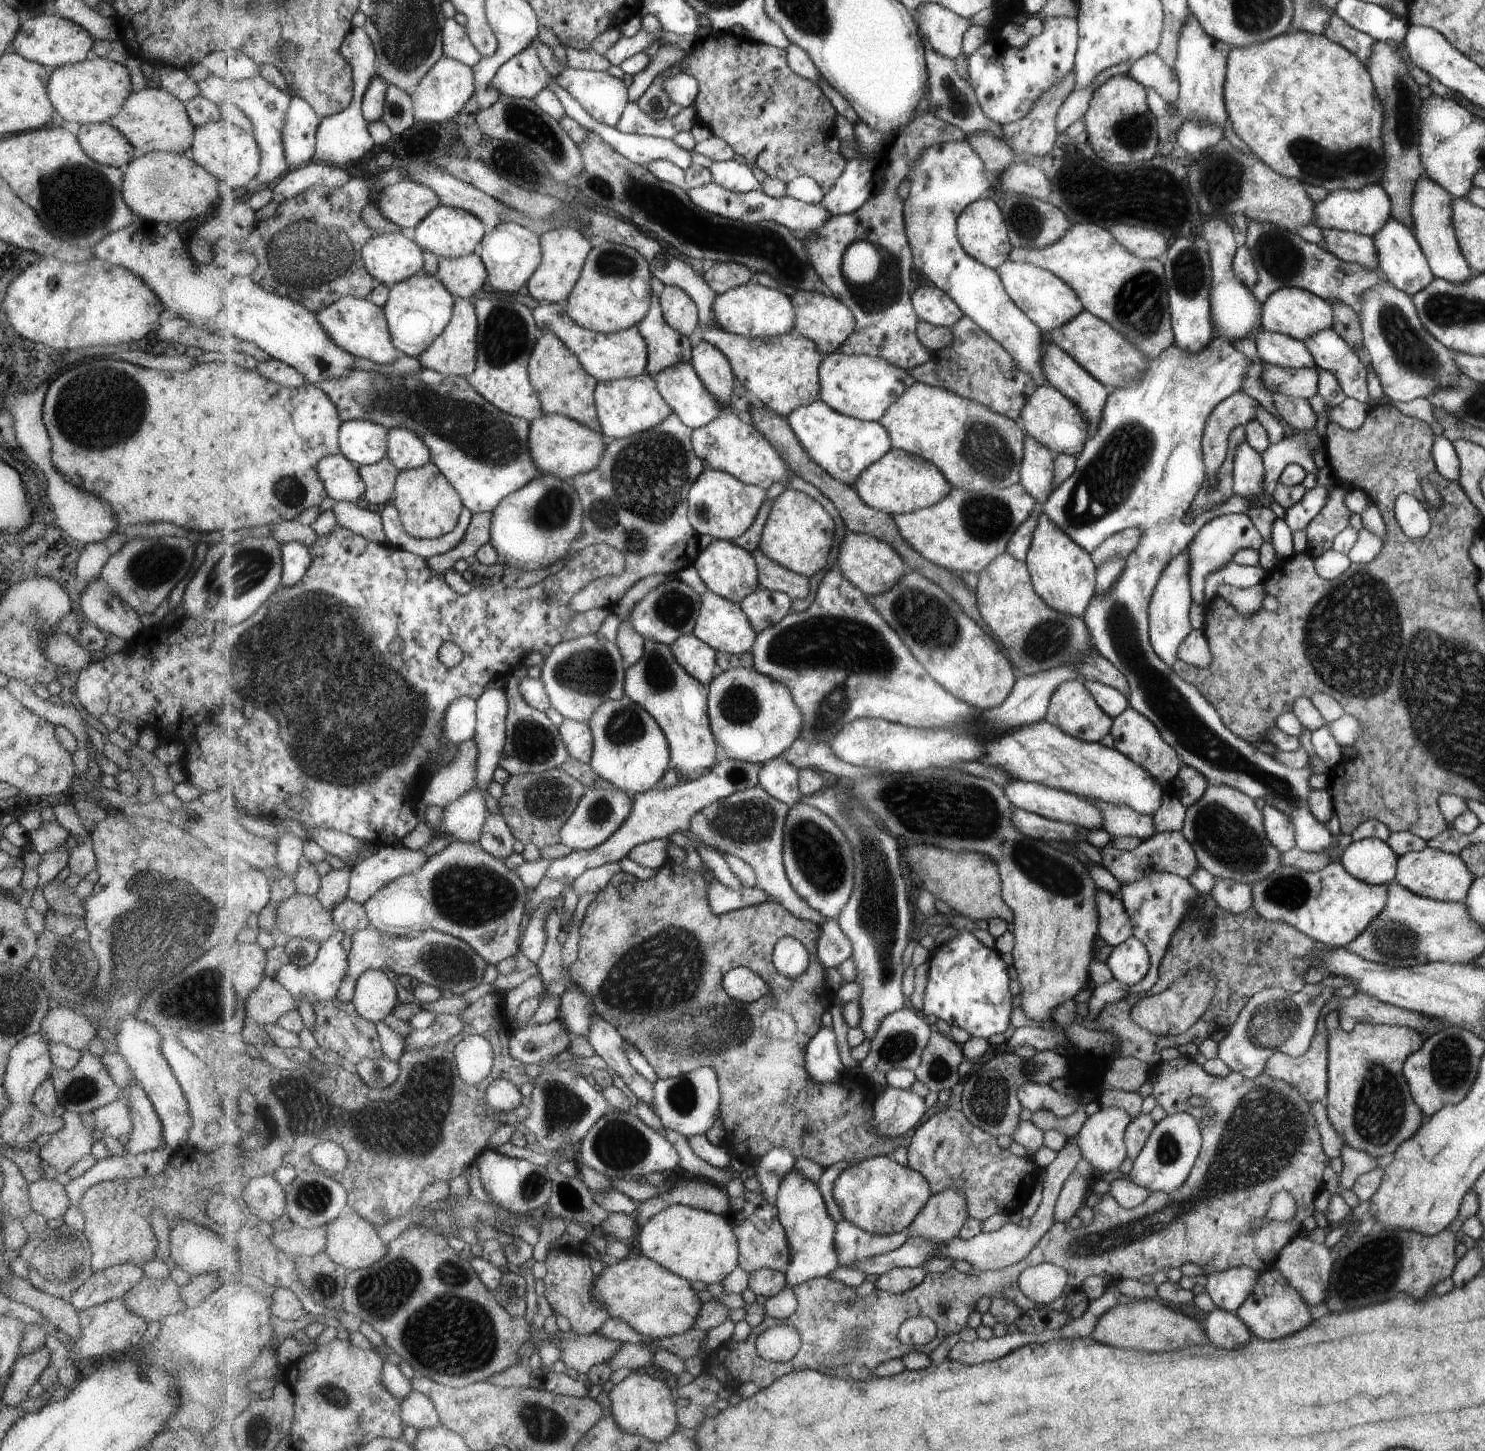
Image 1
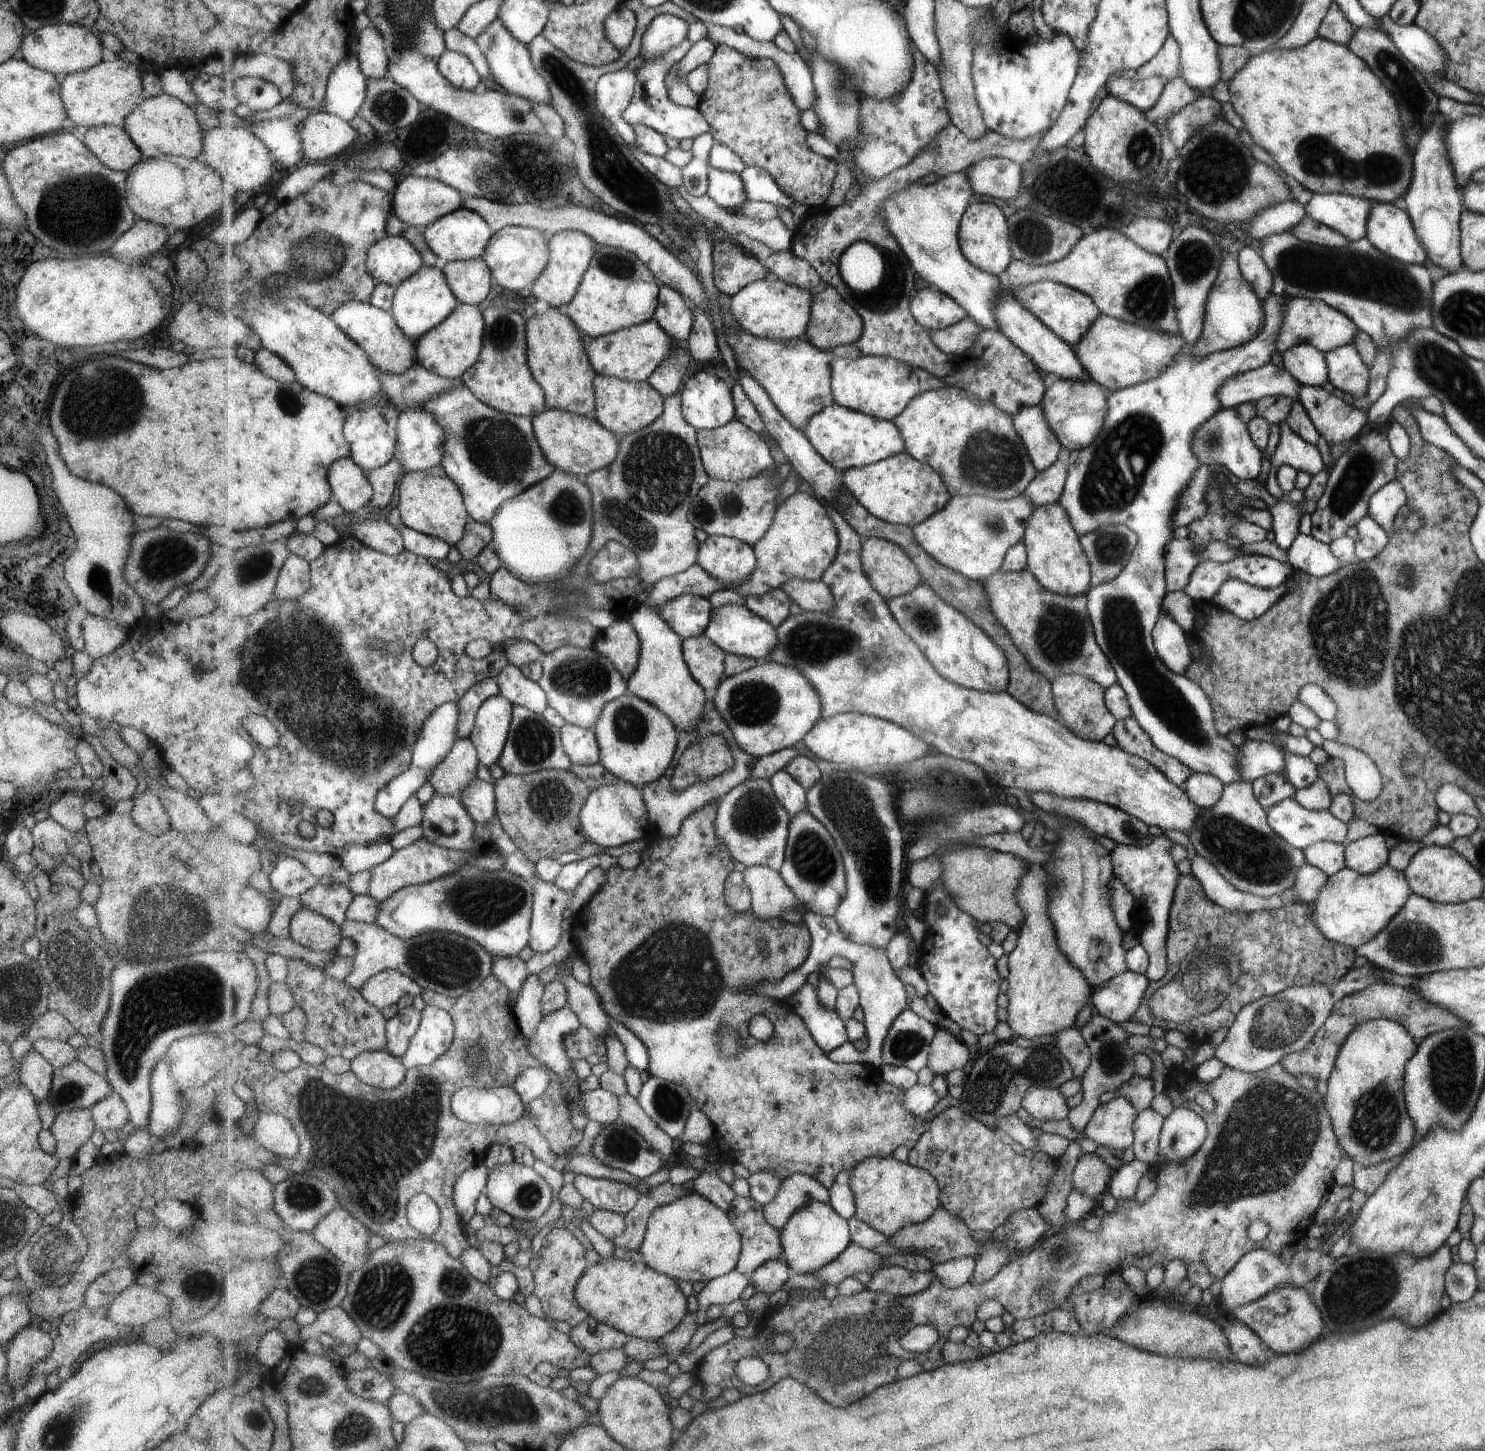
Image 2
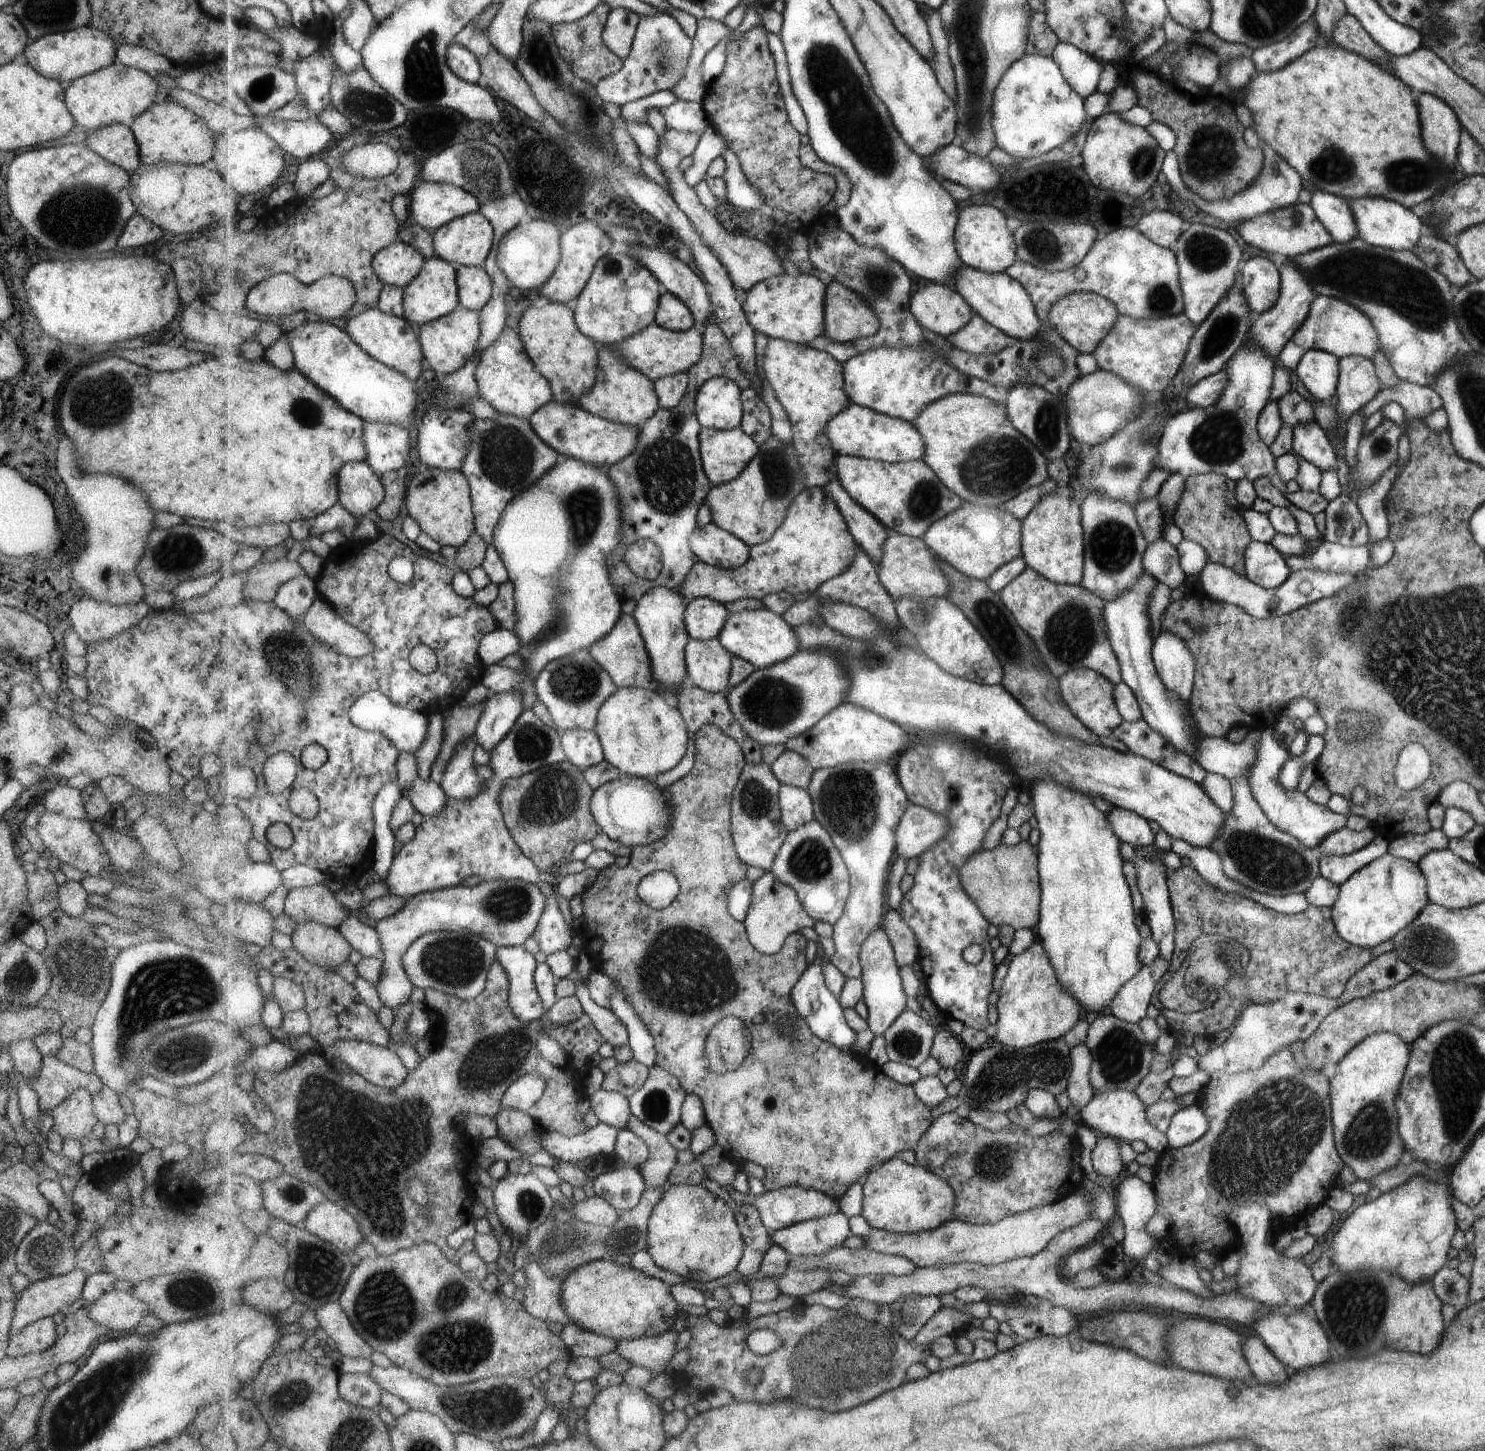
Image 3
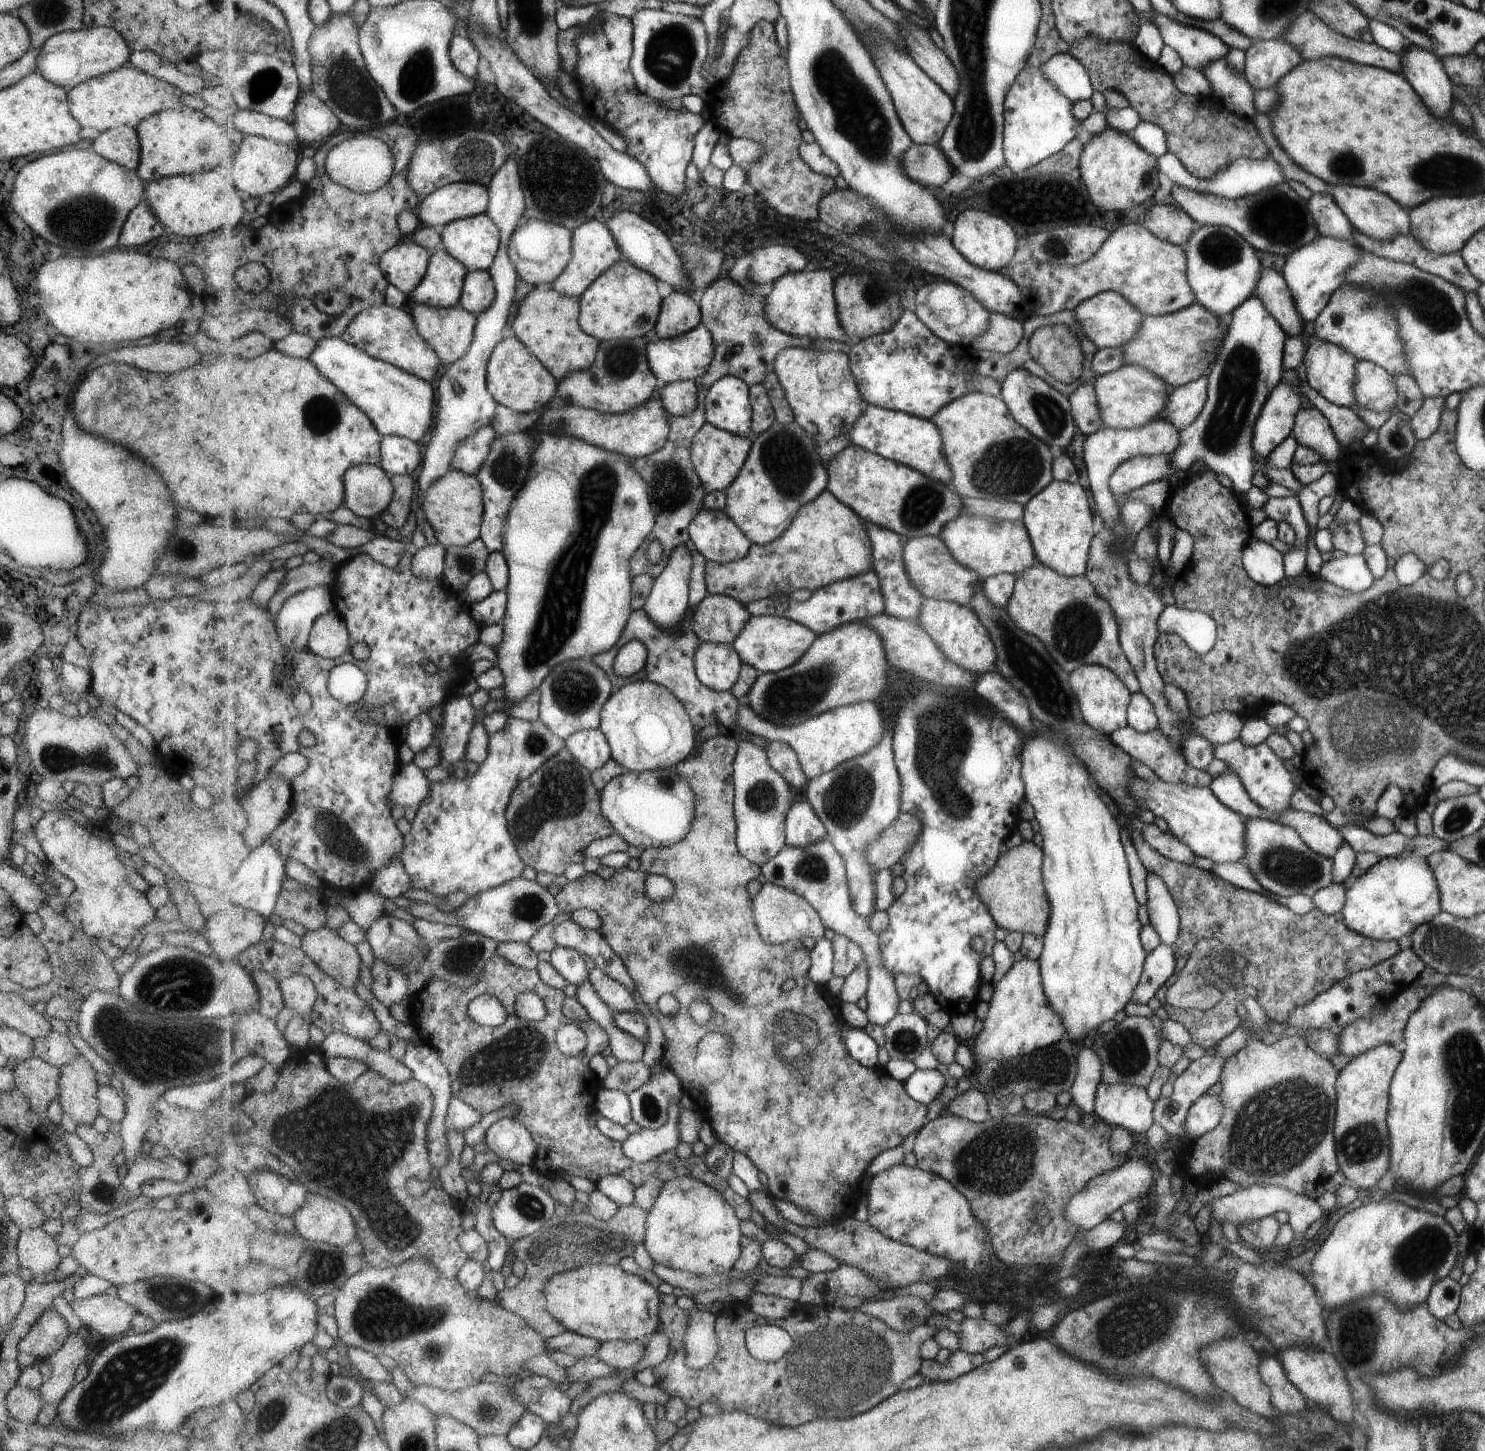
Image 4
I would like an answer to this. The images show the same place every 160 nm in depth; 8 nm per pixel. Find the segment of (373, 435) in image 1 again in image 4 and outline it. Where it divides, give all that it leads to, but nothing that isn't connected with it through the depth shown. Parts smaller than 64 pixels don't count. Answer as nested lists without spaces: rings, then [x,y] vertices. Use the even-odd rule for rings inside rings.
[[[385,435],[382,440],[382,466],[391,476],[411,475],[422,462],[421,446],[410,438]]]

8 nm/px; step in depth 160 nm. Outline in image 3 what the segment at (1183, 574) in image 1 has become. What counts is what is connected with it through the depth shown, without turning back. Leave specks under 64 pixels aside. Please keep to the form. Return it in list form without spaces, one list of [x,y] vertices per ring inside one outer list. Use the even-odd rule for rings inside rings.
[[[1160,631],[1154,638],[1151,654],[1166,689],[1187,703],[1192,693],[1194,662],[1183,641],[1174,634]]]

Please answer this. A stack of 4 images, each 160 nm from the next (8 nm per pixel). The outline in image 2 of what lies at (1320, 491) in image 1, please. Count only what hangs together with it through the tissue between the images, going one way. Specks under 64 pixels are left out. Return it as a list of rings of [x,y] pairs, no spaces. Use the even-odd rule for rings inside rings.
[[[1303,501],[1276,502],[1269,505],[1267,510],[1271,515],[1271,528],[1269,538],[1275,541],[1280,549],[1286,551],[1295,538],[1297,532],[1298,518],[1301,512],[1311,514],[1315,510],[1316,502]]]

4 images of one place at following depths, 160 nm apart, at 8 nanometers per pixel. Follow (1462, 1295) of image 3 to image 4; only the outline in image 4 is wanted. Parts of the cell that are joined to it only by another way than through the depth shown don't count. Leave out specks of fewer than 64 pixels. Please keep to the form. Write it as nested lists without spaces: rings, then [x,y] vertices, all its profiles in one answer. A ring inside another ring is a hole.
[[[1447,1277],[1434,1282],[1433,1288],[1430,1289],[1429,1296],[1426,1298],[1425,1305],[1436,1319],[1443,1321],[1447,1314],[1455,1312],[1459,1301],[1459,1284]]]

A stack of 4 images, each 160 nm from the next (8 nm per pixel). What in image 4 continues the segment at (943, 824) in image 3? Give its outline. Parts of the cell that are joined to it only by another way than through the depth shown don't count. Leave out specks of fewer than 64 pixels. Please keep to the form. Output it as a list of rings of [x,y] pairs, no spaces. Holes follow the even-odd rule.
[[[901,812],[898,820],[886,828],[886,832],[873,841],[866,850],[867,860],[875,870],[887,870],[901,862],[921,837],[922,820],[913,812]]]

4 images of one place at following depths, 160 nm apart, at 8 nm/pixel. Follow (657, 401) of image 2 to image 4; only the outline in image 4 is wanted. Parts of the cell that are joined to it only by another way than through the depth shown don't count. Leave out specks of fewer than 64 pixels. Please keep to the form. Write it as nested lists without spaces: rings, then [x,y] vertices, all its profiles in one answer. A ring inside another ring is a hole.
[[[649,336],[602,341],[594,365],[590,369],[575,371],[565,377],[558,384],[558,393],[549,406],[560,409],[567,404],[602,413],[619,414],[647,404],[661,387],[648,359],[649,343]]]

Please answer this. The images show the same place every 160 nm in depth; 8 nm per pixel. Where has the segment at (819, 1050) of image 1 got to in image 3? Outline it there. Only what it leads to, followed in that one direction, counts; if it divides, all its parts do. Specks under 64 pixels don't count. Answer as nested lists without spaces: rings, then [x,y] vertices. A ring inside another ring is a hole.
[[[816,955],[811,966],[808,966],[806,973],[803,974],[792,990],[793,1002],[819,1038],[844,1050],[852,1051],[851,1046],[857,1040],[857,1032],[848,1025],[844,1013],[845,1008],[842,1006],[839,997],[836,997],[827,986],[824,973],[825,963],[823,955]]]

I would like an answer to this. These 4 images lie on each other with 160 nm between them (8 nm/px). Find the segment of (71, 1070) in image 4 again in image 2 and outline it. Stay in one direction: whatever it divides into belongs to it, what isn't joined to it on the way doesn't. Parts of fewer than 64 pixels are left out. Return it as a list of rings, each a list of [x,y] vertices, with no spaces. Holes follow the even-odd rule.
[[[88,1108],[56,1113],[50,1132],[56,1140],[53,1156],[59,1161],[72,1159],[78,1148],[89,1140],[96,1129]]]

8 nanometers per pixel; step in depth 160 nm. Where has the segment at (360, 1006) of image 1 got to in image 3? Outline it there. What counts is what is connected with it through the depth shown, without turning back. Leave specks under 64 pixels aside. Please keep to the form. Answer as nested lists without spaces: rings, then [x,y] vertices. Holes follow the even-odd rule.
[[[517,879],[483,881],[473,887],[457,885],[440,891],[421,893],[407,899],[409,902],[403,907],[403,910],[400,910],[396,915],[381,919],[376,926],[384,952],[384,974],[376,988],[384,1006],[393,1010],[403,1006],[403,1004],[411,1004],[411,994],[415,988],[406,973],[402,958],[420,936],[433,931],[455,931],[487,938],[498,947],[522,945],[536,931],[548,903],[546,894],[538,884]]]

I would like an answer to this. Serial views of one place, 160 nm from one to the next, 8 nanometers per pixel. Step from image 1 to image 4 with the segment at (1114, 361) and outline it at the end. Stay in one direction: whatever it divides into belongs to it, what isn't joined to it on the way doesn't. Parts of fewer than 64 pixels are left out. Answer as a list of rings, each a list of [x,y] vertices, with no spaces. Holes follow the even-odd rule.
[[[1195,302],[1177,313],[1144,315],[1138,333],[1122,347],[1127,365],[1143,367],[1162,378],[1169,387],[1180,387],[1207,374],[1218,355],[1226,333],[1227,318],[1211,314],[1206,307]]]

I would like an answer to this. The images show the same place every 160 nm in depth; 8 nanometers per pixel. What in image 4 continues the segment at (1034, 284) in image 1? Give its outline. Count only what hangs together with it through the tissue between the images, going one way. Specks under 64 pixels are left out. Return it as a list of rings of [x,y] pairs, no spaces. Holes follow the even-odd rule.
[[[1103,291],[1081,301],[1073,310],[1085,336],[1089,337],[1096,348],[1122,347],[1138,333],[1144,315],[1137,310],[1122,294],[1115,291]]]

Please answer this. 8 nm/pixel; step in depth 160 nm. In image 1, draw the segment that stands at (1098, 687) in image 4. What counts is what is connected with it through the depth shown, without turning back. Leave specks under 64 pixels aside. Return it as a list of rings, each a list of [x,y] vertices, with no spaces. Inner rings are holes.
[[[1081,678],[1058,684],[1049,698],[1043,719],[1052,725],[1059,726],[1065,734],[1073,738],[1092,743],[1098,743],[1105,734],[1110,732],[1110,726],[1113,724],[1113,719],[1094,701],[1093,695],[1086,689]]]

